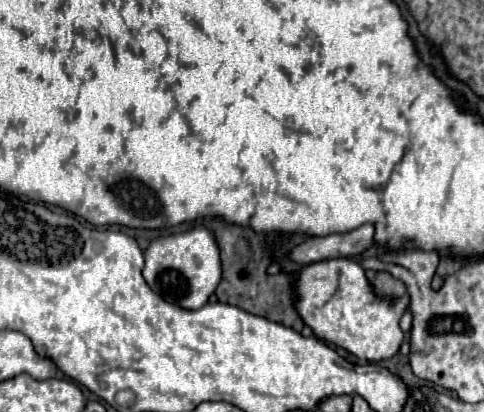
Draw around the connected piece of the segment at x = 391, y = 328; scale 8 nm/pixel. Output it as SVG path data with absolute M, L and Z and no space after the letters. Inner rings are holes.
M348 258L324 260L306 266L298 278L298 304L296 310L302 314L302 320L314 330L318 338L334 342L336 346L352 352L360 360L380 362L392 358L404 340L400 318L408 310L410 296L400 298L380 298L368 278L364 268ZM302 296L302 302L300 302Z

